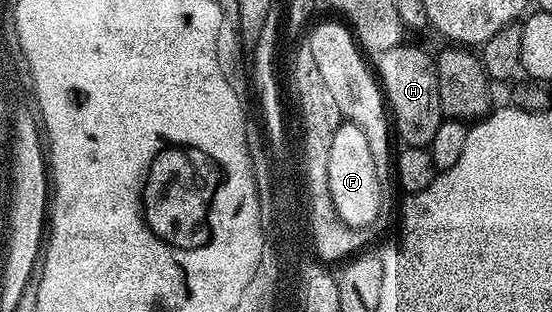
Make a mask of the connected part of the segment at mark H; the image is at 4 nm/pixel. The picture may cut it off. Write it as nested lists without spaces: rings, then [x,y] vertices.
[[[397,46],[379,53],[378,83],[384,94],[395,135],[400,135],[407,147],[428,148],[442,119],[436,61],[420,48],[404,47]]]

